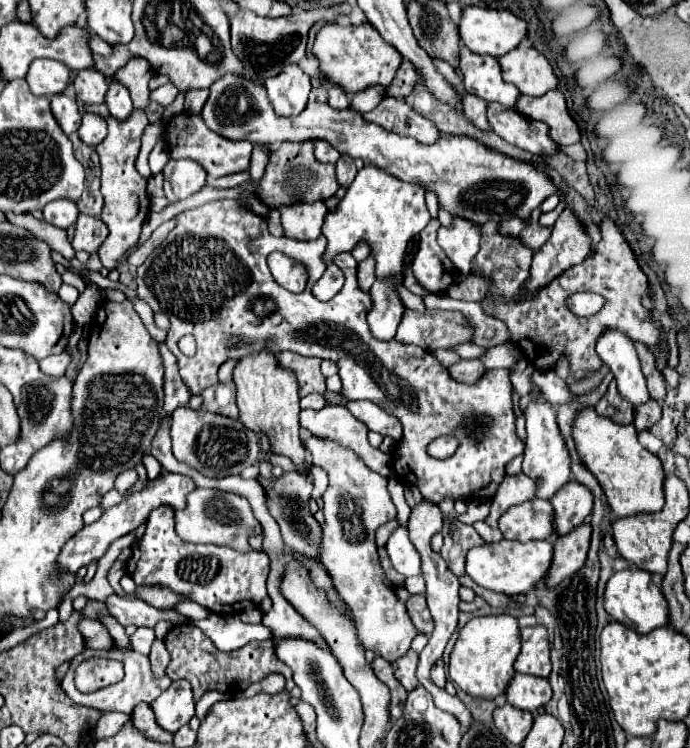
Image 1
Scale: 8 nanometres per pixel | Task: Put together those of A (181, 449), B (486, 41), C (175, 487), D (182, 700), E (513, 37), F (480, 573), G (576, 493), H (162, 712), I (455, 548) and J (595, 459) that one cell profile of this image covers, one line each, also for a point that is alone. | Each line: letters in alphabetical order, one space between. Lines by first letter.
A
B E
C
D H
F
G
I
J

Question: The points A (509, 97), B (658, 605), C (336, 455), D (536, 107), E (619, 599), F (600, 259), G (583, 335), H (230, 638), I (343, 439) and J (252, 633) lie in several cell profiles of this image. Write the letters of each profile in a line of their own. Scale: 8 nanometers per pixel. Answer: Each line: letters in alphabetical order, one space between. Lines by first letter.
A
B E
C
D
F G
H J
I

